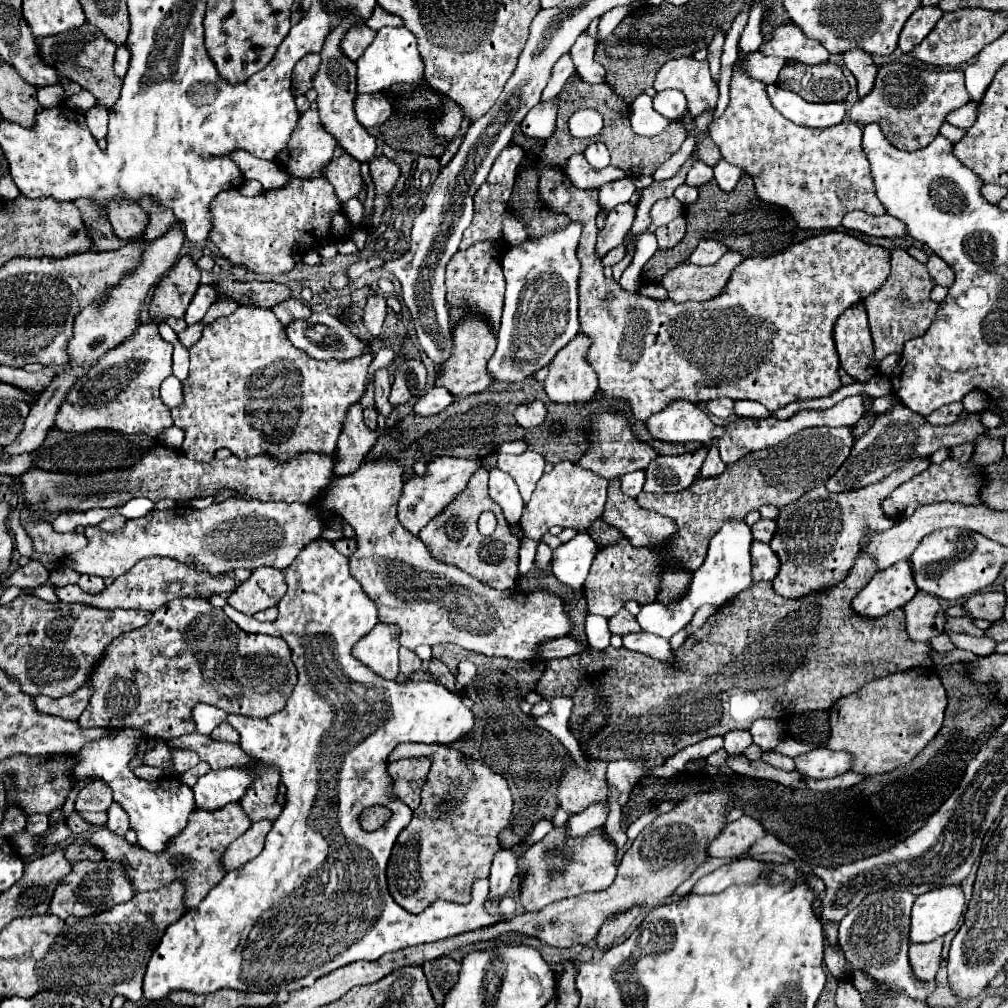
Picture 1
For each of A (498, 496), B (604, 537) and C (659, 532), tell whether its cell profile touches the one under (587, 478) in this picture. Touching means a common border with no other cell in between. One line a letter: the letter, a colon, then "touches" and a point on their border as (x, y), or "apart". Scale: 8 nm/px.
A: touches (521, 515)
B: touches (592, 523)
C: touches (605, 498)

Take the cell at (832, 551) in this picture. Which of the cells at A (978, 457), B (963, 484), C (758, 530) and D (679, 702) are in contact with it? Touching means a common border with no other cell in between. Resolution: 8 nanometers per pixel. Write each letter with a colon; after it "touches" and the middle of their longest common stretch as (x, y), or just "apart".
A: touches (877, 481)
B: touches (897, 487)
C: touches (775, 533)
D: touches (831, 587)

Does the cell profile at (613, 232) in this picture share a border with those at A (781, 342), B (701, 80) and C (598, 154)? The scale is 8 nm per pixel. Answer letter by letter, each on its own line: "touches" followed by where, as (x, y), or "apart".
A: touches (595, 245)
B: apart
C: apart

